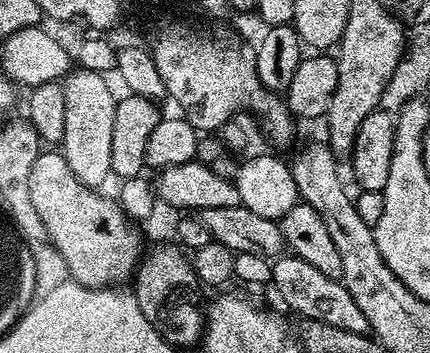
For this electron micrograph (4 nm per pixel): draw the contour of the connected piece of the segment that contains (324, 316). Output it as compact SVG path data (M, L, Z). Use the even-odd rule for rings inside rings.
M292 253L278 257L271 266L271 286L275 287L281 301L298 314L299 318L326 323L327 326L338 327L339 330L351 331L354 334L366 335L369 332L366 315L359 310L342 281L322 275L310 263Z

